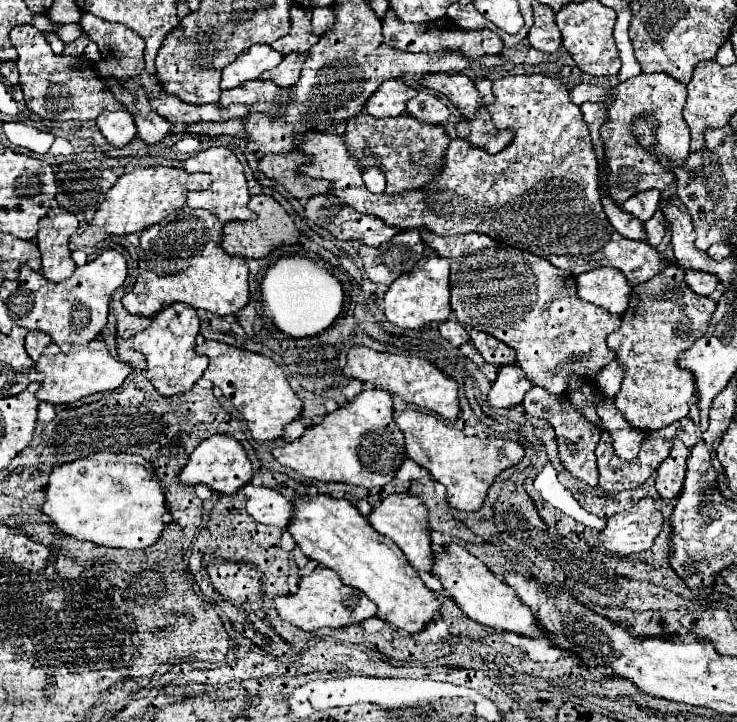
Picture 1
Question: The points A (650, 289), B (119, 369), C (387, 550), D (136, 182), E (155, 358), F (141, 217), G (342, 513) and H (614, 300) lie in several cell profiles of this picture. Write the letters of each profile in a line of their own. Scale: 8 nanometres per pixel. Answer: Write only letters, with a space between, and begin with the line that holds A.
A
B
C G
D F
E
H

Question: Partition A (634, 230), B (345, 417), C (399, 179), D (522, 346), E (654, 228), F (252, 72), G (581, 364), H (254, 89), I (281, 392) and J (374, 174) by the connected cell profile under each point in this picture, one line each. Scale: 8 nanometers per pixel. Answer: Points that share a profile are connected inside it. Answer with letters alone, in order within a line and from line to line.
A
B
C
D G
E
F
H
I
J

